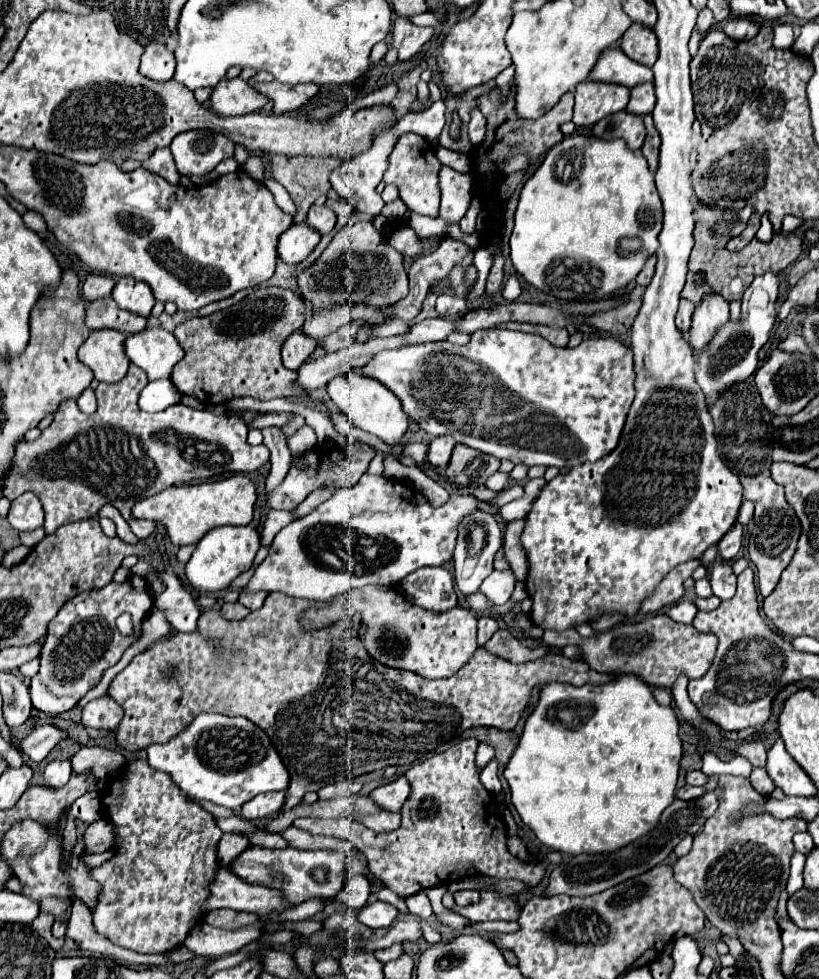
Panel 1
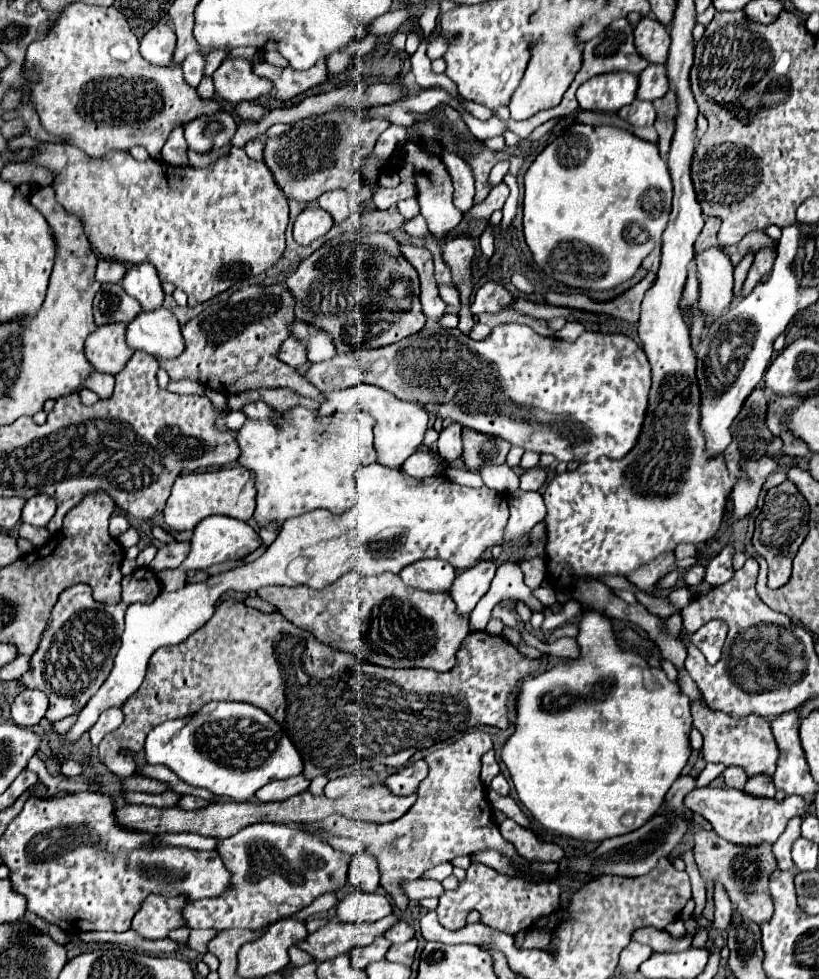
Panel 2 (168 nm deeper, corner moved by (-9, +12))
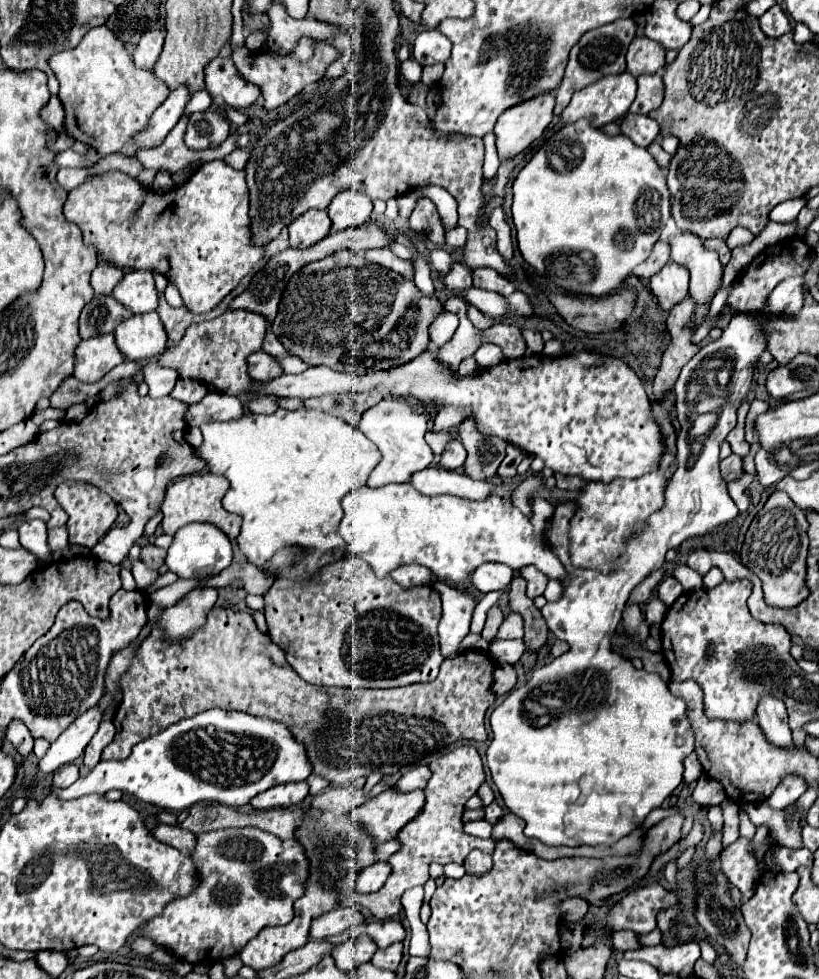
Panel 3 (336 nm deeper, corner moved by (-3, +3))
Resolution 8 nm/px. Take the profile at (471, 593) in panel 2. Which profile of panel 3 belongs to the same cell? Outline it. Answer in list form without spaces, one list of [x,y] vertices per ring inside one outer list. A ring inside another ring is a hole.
[[[438,580],[434,586],[442,598],[442,620],[438,626],[440,650],[448,658],[458,652],[462,640],[470,632],[470,620],[476,606],[474,594],[470,590],[460,590],[456,586],[442,586]]]

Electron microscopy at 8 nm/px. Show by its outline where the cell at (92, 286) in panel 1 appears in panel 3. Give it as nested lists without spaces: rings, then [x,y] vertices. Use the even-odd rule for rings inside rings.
[[[98,264],[92,272],[92,288],[96,294],[112,294],[112,290],[122,280],[124,272],[118,266],[110,264]]]

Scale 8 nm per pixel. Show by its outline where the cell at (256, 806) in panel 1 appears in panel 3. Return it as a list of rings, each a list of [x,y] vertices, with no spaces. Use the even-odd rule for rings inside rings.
[[[288,782],[278,784],[266,792],[260,792],[250,800],[252,808],[256,810],[272,810],[272,808],[290,808],[302,804],[302,800],[308,796],[308,784],[306,782]]]

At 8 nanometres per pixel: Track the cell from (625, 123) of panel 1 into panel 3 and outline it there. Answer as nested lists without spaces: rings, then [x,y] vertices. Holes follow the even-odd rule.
[[[626,114],[620,122],[620,128],[622,128],[622,134],[626,134],[634,144],[646,148],[650,142],[656,140],[660,128],[658,124],[646,116],[646,114]]]

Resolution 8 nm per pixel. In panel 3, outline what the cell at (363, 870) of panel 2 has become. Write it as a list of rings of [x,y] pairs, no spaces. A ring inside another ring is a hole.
[[[376,862],[372,866],[366,866],[356,876],[356,892],[376,892],[384,886],[388,876],[390,876],[390,866],[386,862]]]

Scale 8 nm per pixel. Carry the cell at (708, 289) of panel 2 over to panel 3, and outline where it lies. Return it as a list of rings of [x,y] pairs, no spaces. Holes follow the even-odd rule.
[[[694,234],[670,238],[672,260],[690,272],[690,296],[696,304],[710,304],[722,282],[722,264],[716,252],[704,250]]]

